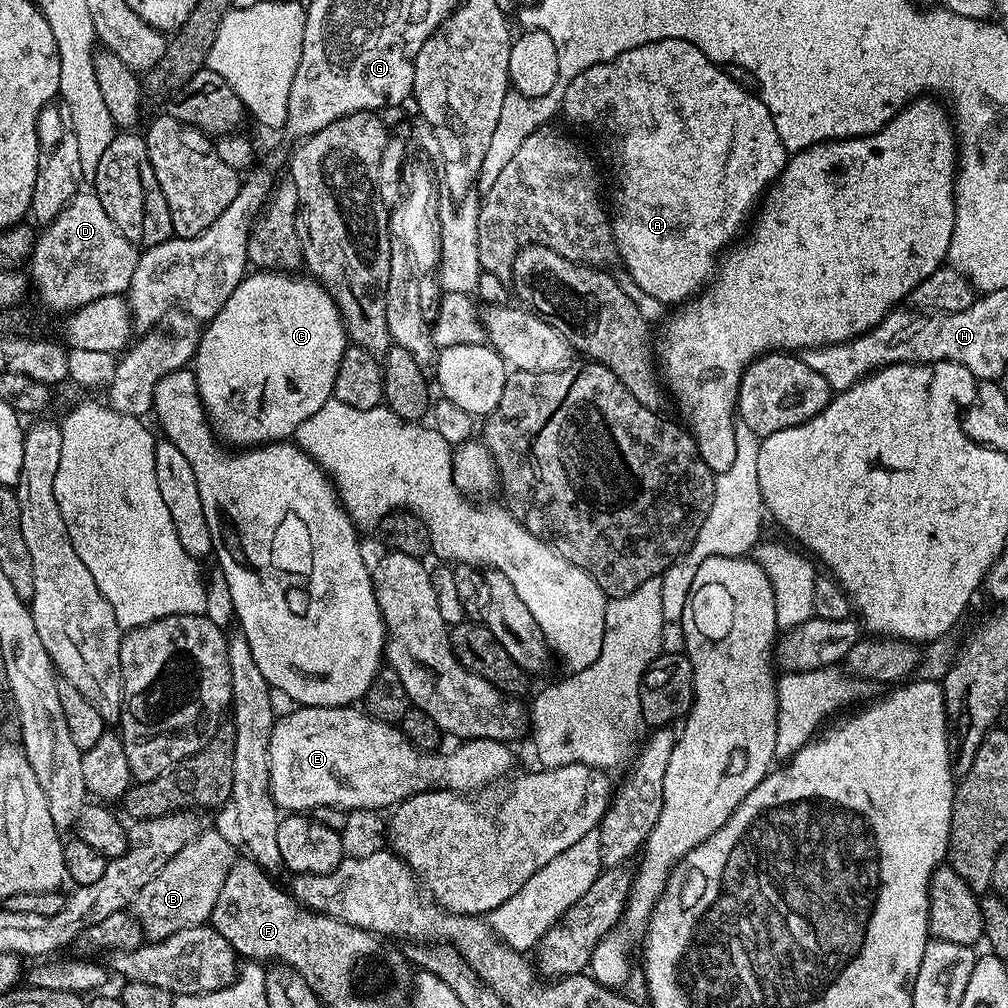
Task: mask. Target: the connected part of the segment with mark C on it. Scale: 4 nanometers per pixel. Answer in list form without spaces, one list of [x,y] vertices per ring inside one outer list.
[[[256,270],[245,275],[244,281],[236,287],[234,294],[230,294],[230,298],[226,298],[222,310],[218,310],[218,314],[214,314],[214,318],[203,325],[204,333],[199,333],[194,357],[196,392],[200,395],[197,397],[208,414],[208,423],[212,425],[213,432],[225,445],[231,446],[233,449],[247,450],[265,444],[287,441],[289,438],[295,437],[298,426],[302,426],[302,422],[306,422],[306,418],[310,418],[310,414],[322,410],[324,403],[333,399],[334,378],[338,378],[338,366],[342,362],[342,354],[350,347],[348,333],[344,330],[344,320],[340,316],[338,306],[330,298],[330,294],[324,286],[317,284],[315,279],[309,278],[307,275],[304,275],[305,277],[300,275],[263,270]]]

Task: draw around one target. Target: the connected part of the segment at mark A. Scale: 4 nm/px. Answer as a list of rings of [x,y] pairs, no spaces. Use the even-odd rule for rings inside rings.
[[[659,40],[650,42],[646,46],[638,46],[634,50],[626,50],[626,54],[618,54],[618,58],[610,62],[590,66],[590,70],[582,70],[578,78],[567,81],[565,88],[568,89],[563,89],[562,92],[563,115],[565,117],[568,115],[576,124],[596,124],[597,134],[604,136],[604,144],[608,147],[608,156],[613,164],[612,172],[620,183],[620,197],[616,200],[616,212],[614,208],[614,215],[611,217],[612,233],[616,236],[616,251],[619,259],[621,261],[624,259],[633,282],[646,295],[653,296],[664,304],[672,304],[671,306],[683,305],[704,291],[717,271],[722,253],[745,231],[750,217],[757,211],[766,193],[780,179],[785,166],[788,165],[790,155],[788,146],[782,142],[782,138],[778,138],[778,130],[774,126],[774,118],[770,118],[770,110],[766,110],[766,106],[755,91],[747,92],[734,77],[727,76],[724,72],[727,71],[721,65],[706,58],[706,54],[702,54],[702,50],[698,50],[698,46],[690,42]]]

